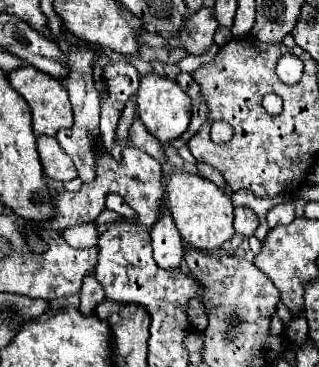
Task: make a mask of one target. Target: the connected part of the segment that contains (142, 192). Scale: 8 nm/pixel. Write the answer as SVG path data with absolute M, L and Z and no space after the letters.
M125 147L123 149L123 161L117 163L107 151L95 153L97 159L97 179L93 183L83 183L83 187L77 193L59 193L55 205L57 205L57 217L49 223L49 227L57 233L61 233L69 225L77 223L91 223L97 219L97 215L105 209L105 197L109 193L117 193L123 197L123 201L137 213L137 219L141 225L151 229L159 213L165 205L165 185L163 185L163 173L161 173L161 163L143 153L141 149Z

